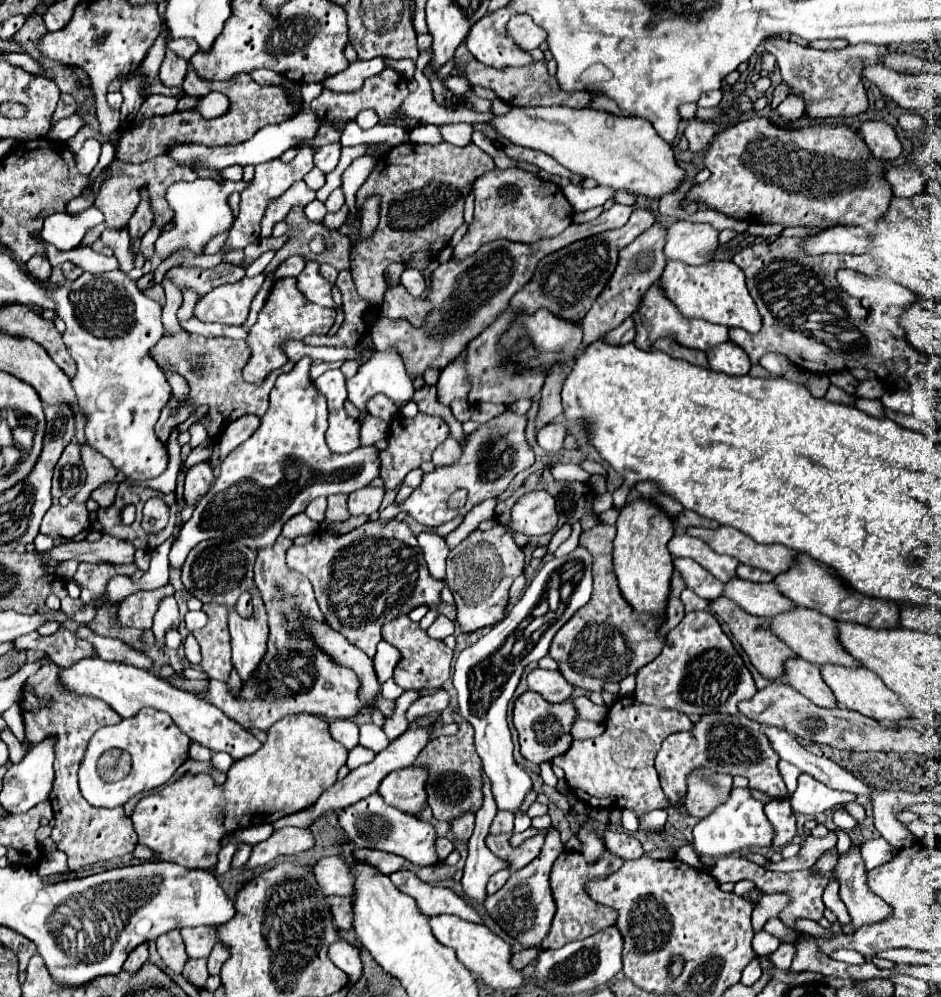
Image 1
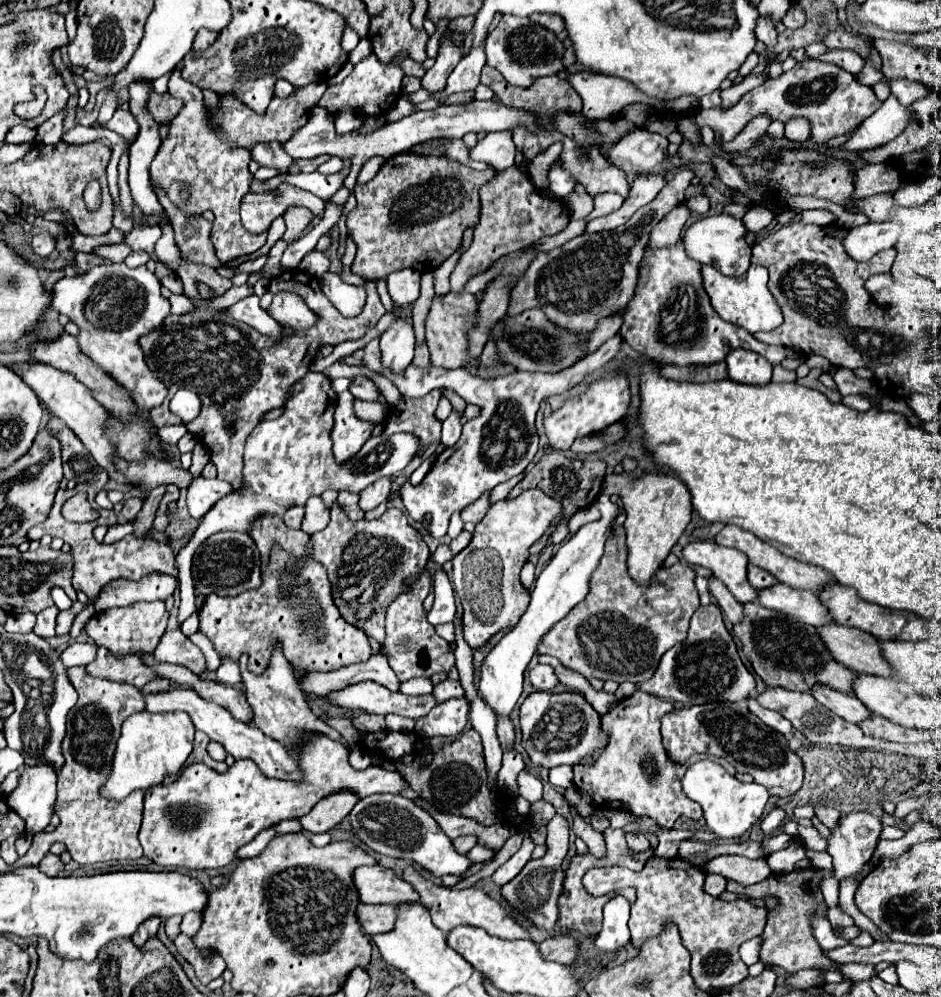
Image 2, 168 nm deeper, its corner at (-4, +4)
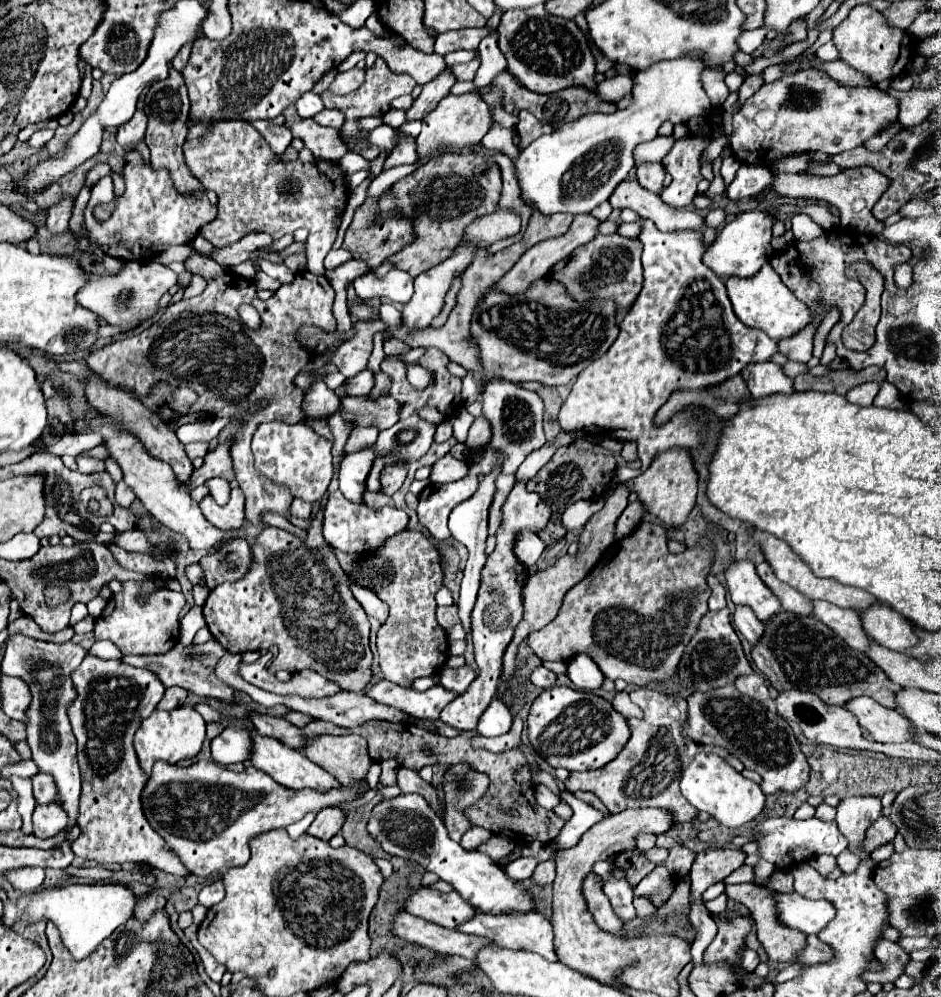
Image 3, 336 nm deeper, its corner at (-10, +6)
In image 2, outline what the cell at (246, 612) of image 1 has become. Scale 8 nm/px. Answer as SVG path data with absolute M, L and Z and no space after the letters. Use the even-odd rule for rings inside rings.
M276 547L272 551L270 563L262 569L262 585L258 589L244 591L238 597L218 597L208 595L202 609L200 609L200 631L212 641L216 653L220 659L232 659L238 661L238 657L246 651L252 659L252 671L262 673L268 665L272 645L276 641L282 643L286 659L296 665L304 667L308 671L328 671L328 663L362 663L372 655L372 647L368 637L354 625L348 625L330 595L330 581L326 577L326 571L320 563L312 561L310 555L304 559L304 563L294 563L286 551Z

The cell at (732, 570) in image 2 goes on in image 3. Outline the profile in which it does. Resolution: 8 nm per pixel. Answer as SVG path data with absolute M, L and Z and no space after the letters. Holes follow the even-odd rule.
M730 561L726 569L726 581L732 601L736 605L750 607L762 623L770 621L770 617L782 611L780 601L762 583L750 561Z

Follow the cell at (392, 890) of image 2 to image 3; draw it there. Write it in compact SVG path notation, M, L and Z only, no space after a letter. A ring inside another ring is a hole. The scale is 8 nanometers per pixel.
M418 887L410 893L406 911L446 929L456 929L458 925L470 921L474 913L478 913L468 901L460 897L460 893L440 893L428 887Z

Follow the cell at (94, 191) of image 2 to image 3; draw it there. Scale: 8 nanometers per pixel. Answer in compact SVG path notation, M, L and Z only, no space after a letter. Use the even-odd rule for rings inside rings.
M128 151L124 157L122 177L125 181L124 195L118 199L114 215L106 223L98 223L92 215L92 209L100 203L114 201L114 187L112 177L102 177L94 187L90 201L84 209L84 229L86 237L92 239L106 255L116 257L120 261L152 261L158 253L166 251L172 245L190 243L198 231L214 221L218 209L206 197L206 193L192 193L182 195L174 189L170 173L166 169L150 169L138 151Z

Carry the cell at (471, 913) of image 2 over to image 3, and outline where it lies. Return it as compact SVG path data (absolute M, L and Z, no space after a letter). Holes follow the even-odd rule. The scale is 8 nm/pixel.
M476 913L476 917L472 921L466 921L464 925L460 925L458 931L470 933L470 935L488 937L490 941L498 943L498 947L506 947L506 949L526 949L526 951L534 951L534 953L542 955L548 961L558 961L558 957L554 953L554 933L552 933L552 925L540 913L526 913L526 915L518 915L518 917Z

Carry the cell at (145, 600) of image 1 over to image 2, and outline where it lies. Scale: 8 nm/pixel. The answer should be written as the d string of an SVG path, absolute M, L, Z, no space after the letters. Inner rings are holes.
M138 601L128 607L108 609L102 613L96 613L88 625L86 633L94 639L96 645L102 645L110 649L114 655L130 655L130 653L152 653L164 635L169 618L164 601Z

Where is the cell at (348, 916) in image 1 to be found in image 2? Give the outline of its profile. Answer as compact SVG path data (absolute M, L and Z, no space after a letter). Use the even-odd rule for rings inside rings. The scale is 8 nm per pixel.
M358 903L356 919L358 919L364 933L376 935L376 933L384 933L384 931L392 929L394 919L396 919L396 911L394 911L394 905Z

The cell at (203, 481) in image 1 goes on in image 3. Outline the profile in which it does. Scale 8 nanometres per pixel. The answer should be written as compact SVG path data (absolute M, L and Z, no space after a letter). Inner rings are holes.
M232 489L230 501L226 507L216 505L216 501L208 495L200 501L200 509L204 517L222 531L238 531L244 525L244 493L240 489Z

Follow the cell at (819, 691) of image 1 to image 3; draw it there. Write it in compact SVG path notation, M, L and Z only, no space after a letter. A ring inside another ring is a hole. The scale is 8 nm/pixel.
M856 697L846 709L856 715L860 727L870 731L872 739L878 743L902 743L912 739L912 723L900 711L882 707L870 697Z

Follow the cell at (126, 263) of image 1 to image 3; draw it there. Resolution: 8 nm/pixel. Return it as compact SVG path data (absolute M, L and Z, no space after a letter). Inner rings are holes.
M136 111L134 117L118 127L118 143L124 147L132 147L134 143L138 143L144 137L146 131L146 113L144 111Z

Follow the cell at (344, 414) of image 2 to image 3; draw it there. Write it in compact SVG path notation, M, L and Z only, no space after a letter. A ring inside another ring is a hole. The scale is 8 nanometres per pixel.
M362 449L356 453L348 453L340 463L340 491L352 503L364 503L366 477L370 473L370 465L374 463L374 451Z

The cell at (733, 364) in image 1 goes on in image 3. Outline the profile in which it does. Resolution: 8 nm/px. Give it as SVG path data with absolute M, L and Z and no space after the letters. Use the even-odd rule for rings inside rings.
M752 363L742 371L748 389L754 399L770 397L776 393L792 393L792 379L784 375L782 367L776 363Z

